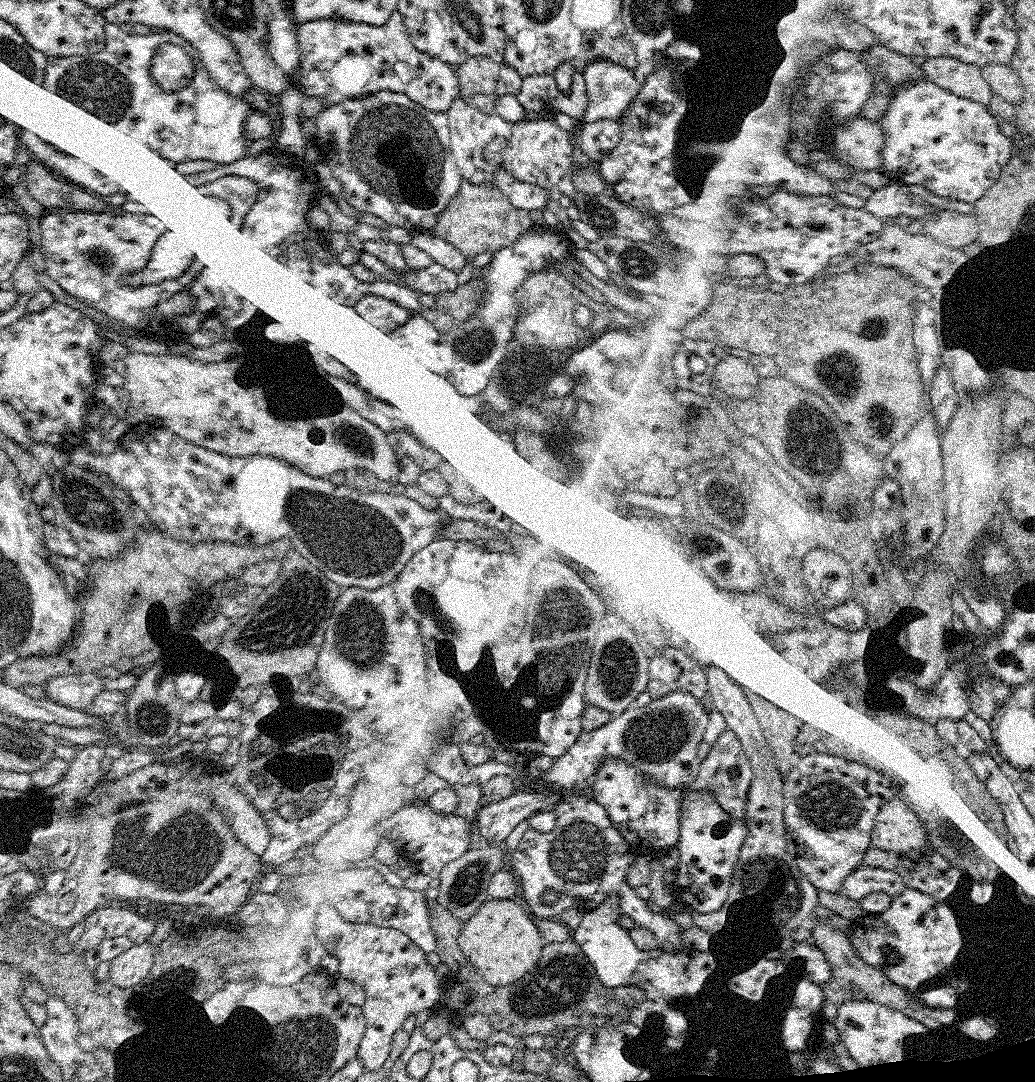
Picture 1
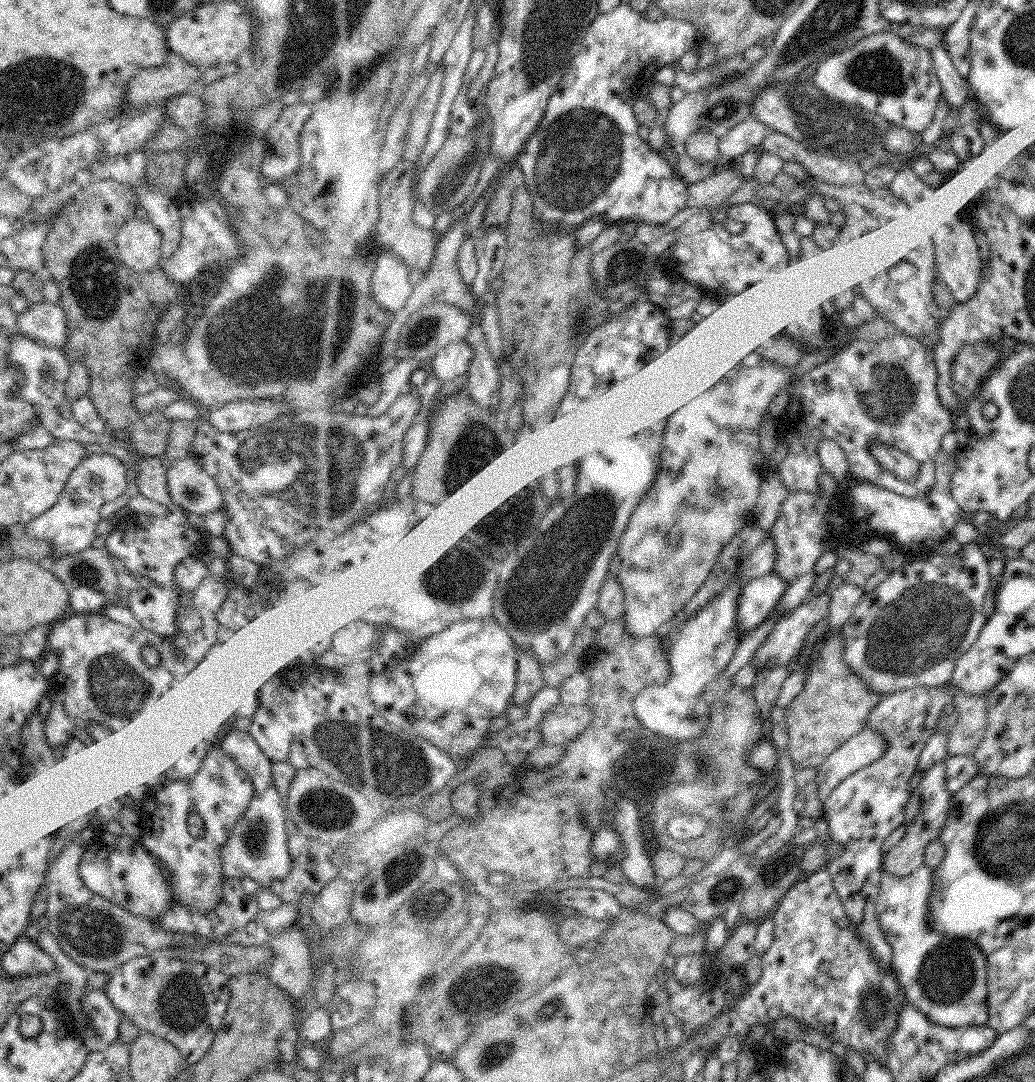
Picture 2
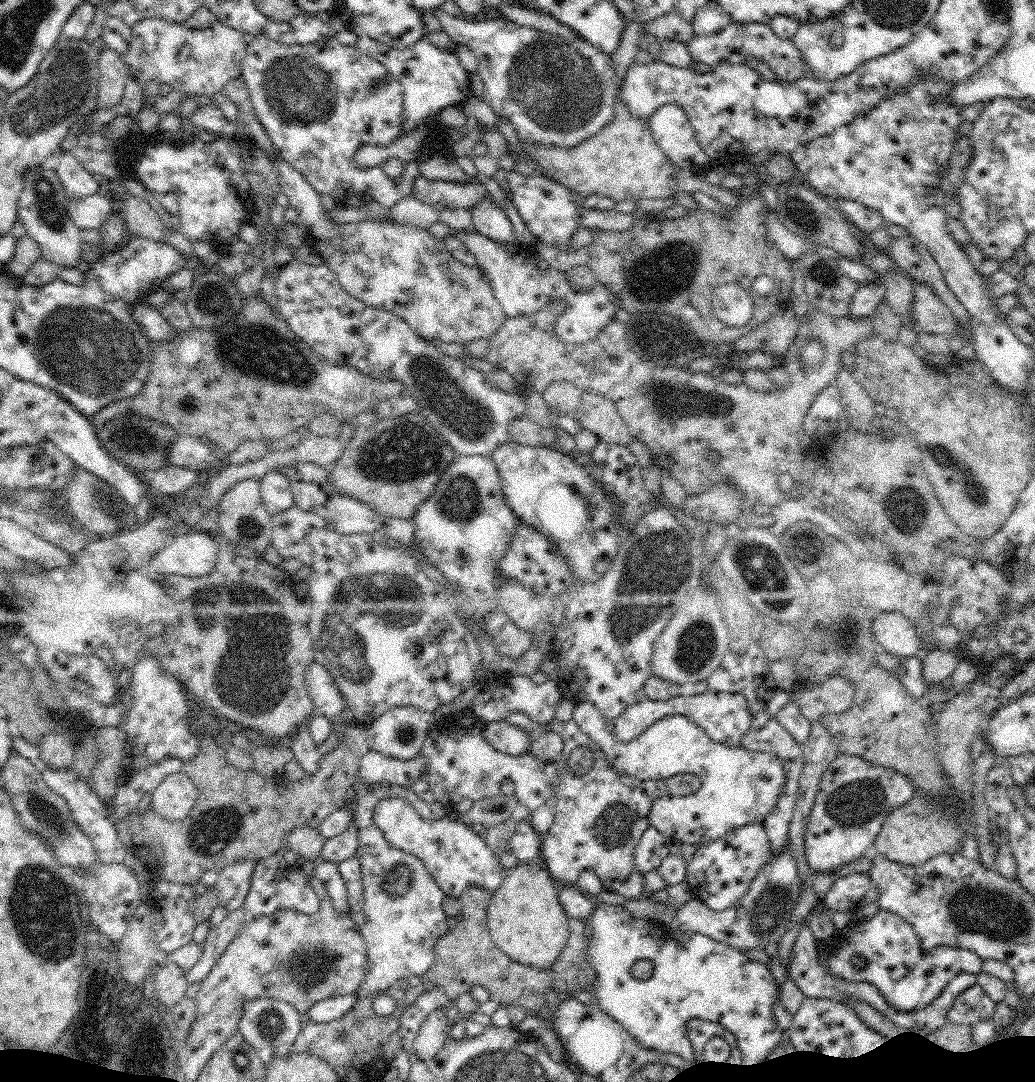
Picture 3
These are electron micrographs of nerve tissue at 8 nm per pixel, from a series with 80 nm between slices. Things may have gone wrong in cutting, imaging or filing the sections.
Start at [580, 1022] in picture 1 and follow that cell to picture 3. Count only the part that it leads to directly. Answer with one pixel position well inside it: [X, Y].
[465, 957]

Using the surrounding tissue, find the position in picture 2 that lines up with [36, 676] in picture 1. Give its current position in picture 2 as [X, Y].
[509, 208]

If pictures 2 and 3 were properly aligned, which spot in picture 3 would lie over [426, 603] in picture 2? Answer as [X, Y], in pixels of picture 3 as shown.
[482, 529]

